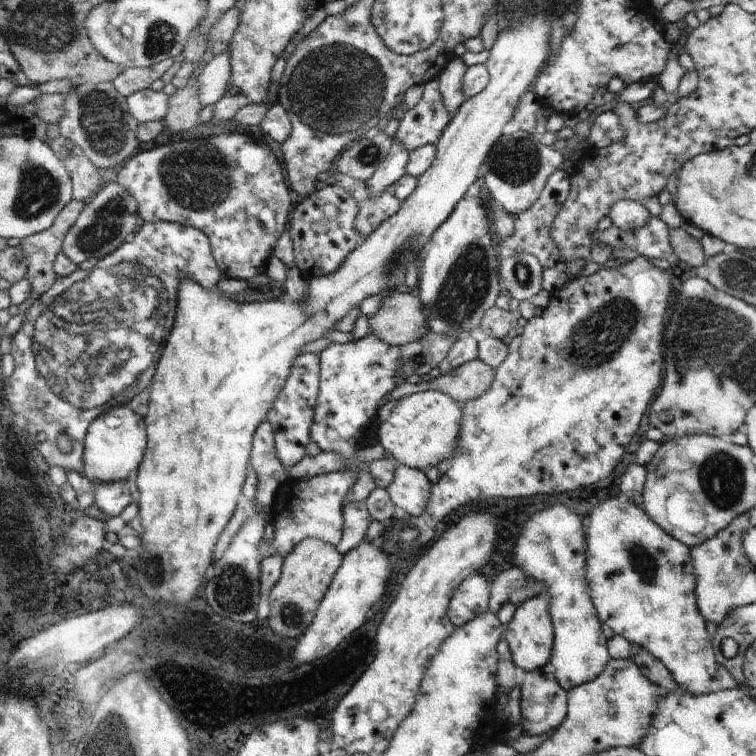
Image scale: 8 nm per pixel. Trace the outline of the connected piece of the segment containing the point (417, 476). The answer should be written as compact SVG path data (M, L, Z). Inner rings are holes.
M400 463L394 473L394 480L385 489L397 508L411 517L420 516L427 509L431 485L421 470Z

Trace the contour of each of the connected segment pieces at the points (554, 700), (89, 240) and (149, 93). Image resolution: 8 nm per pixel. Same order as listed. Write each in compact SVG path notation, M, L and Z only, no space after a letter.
M542 670L527 672L521 685L521 708L536 704L546 706L548 716L542 722L521 720L528 735L538 736L552 733L559 728L567 716L566 692L558 686L553 674L546 674Z
M104 182L101 189L84 205L80 216L76 222L68 229L63 240L61 252L76 265L82 264L86 260L96 258L101 262L105 257L111 255L115 250L125 242L132 240L137 233L138 228L144 224L143 218L138 214L138 205L136 199L119 182Z
M148 88L126 97L126 110L139 124L158 122L167 114L168 100L163 91Z

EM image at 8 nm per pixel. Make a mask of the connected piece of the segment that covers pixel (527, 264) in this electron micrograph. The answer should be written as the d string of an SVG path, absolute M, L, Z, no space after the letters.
M514 253L502 260L499 268L500 288L509 292L514 300L529 300L543 289L543 272L540 261L528 253Z

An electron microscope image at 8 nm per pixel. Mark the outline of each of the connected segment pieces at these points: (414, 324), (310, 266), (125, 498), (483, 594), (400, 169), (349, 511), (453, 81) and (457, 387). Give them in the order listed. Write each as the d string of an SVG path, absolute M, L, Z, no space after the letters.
M404 289L392 290L384 297L382 307L375 315L368 316L371 331L386 344L399 346L413 343L430 332L421 300Z
M338 185L316 189L295 206L288 231L293 242L294 264L306 280L334 272L349 252L365 239L355 225L358 209L354 197Z
M85 481L85 490L93 491L95 505L110 517L118 517L133 500L126 481L114 483L90 483Z
M475 573L460 582L451 596L447 612L455 627L461 627L489 610L490 591L486 582L486 577Z
M395 136L392 140L388 156L386 156L378 170L374 172L374 175L365 182L372 197L380 196L388 186L392 186L400 178L407 175L409 153L403 145L397 142Z
M365 501L346 503L343 506L343 519L342 538L335 547L338 552L345 555L365 539L372 520Z
M455 57L440 75L439 92L450 116L454 116L466 100L463 96L463 77L467 71L468 67L463 60Z
M476 359L456 367L445 375L441 374L436 378L431 378L429 381L416 384L404 382L386 396L386 402L436 389L447 394L457 403L463 404L481 397L491 387L494 377L495 369L480 359Z

